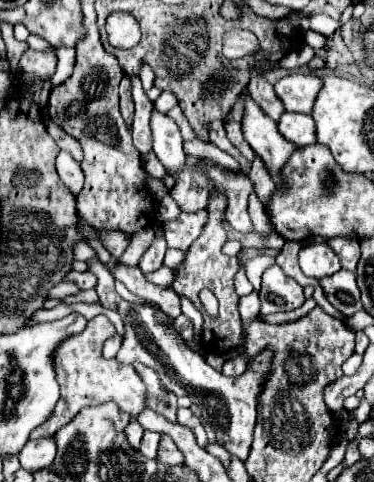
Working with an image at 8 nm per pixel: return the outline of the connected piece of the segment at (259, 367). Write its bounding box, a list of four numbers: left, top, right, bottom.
[99,292,275,460]

